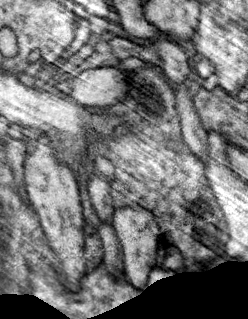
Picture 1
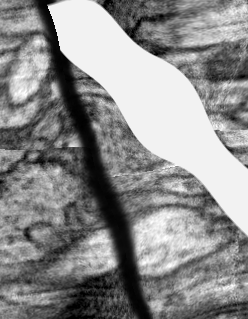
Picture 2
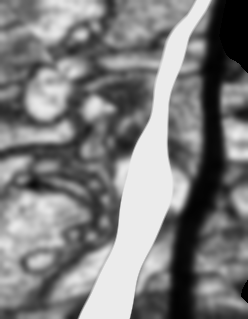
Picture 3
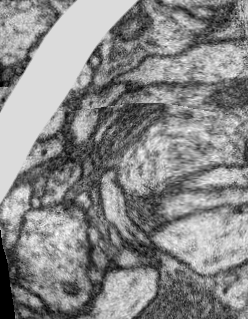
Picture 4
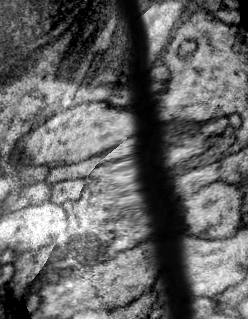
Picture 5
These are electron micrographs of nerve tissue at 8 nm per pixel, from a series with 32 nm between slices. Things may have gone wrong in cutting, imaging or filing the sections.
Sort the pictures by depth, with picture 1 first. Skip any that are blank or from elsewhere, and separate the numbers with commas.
1, 3, 2, 5, 4

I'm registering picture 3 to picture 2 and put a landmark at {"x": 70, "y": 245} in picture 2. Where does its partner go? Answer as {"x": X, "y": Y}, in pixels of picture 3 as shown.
{"x": 62, "y": 267}

